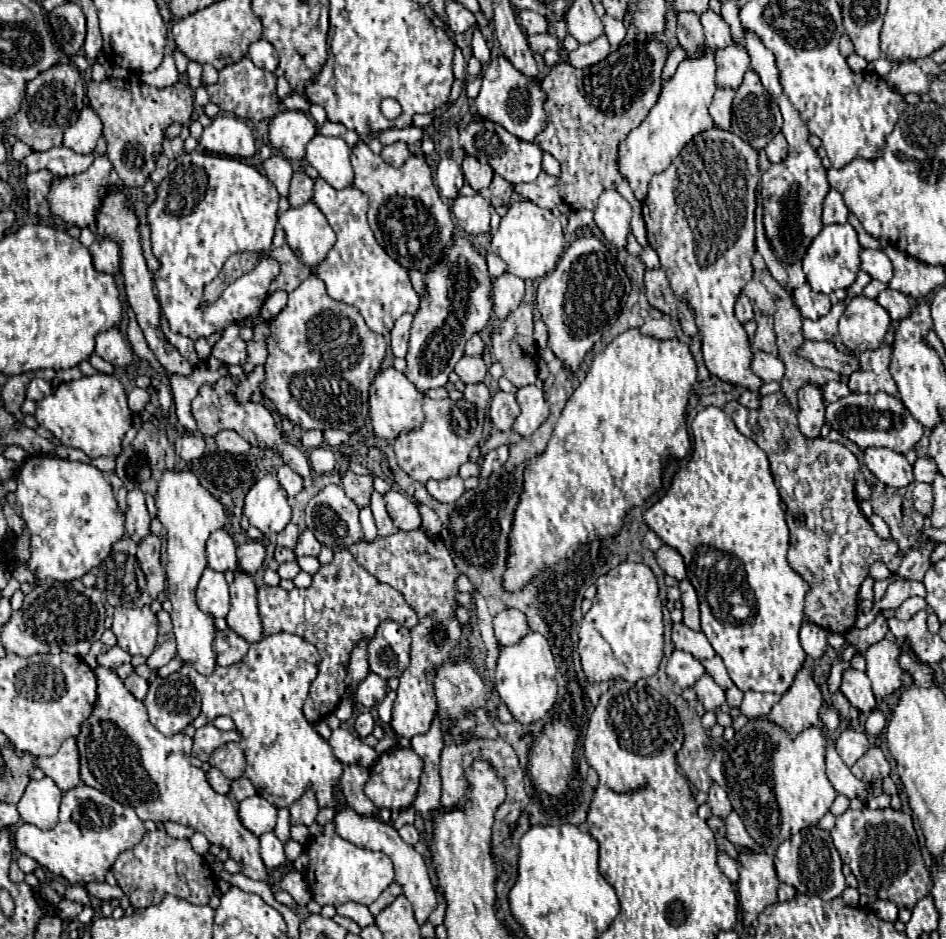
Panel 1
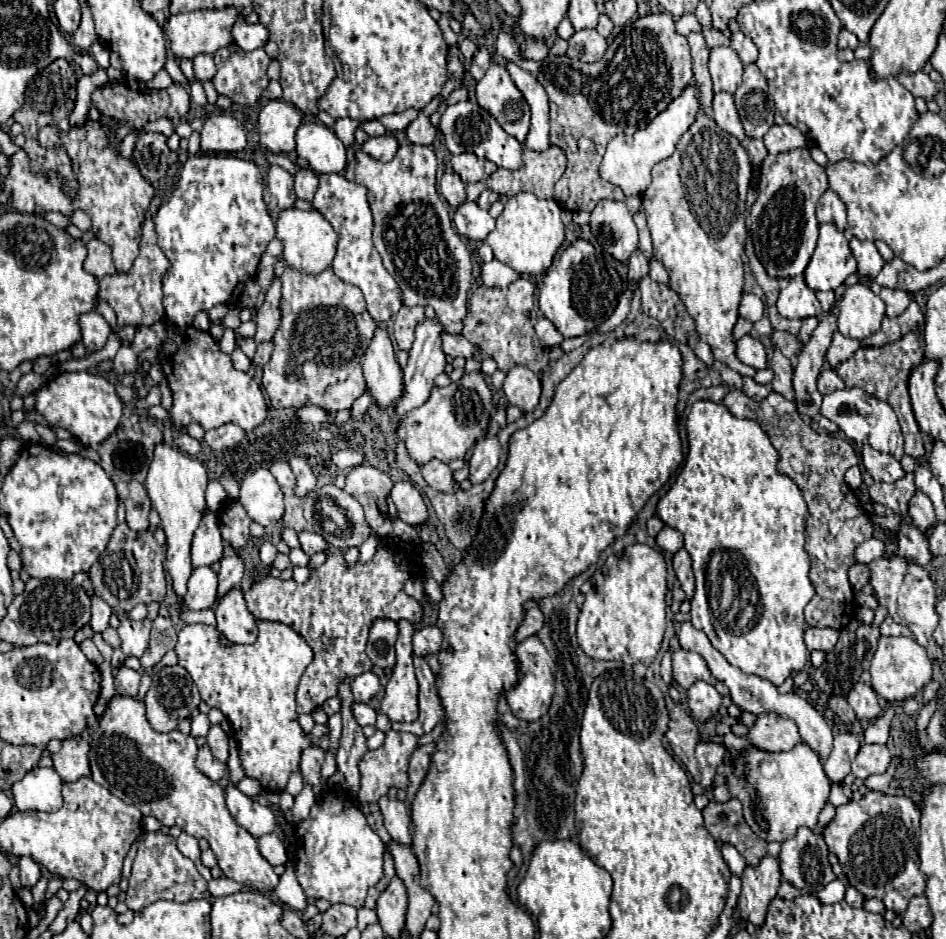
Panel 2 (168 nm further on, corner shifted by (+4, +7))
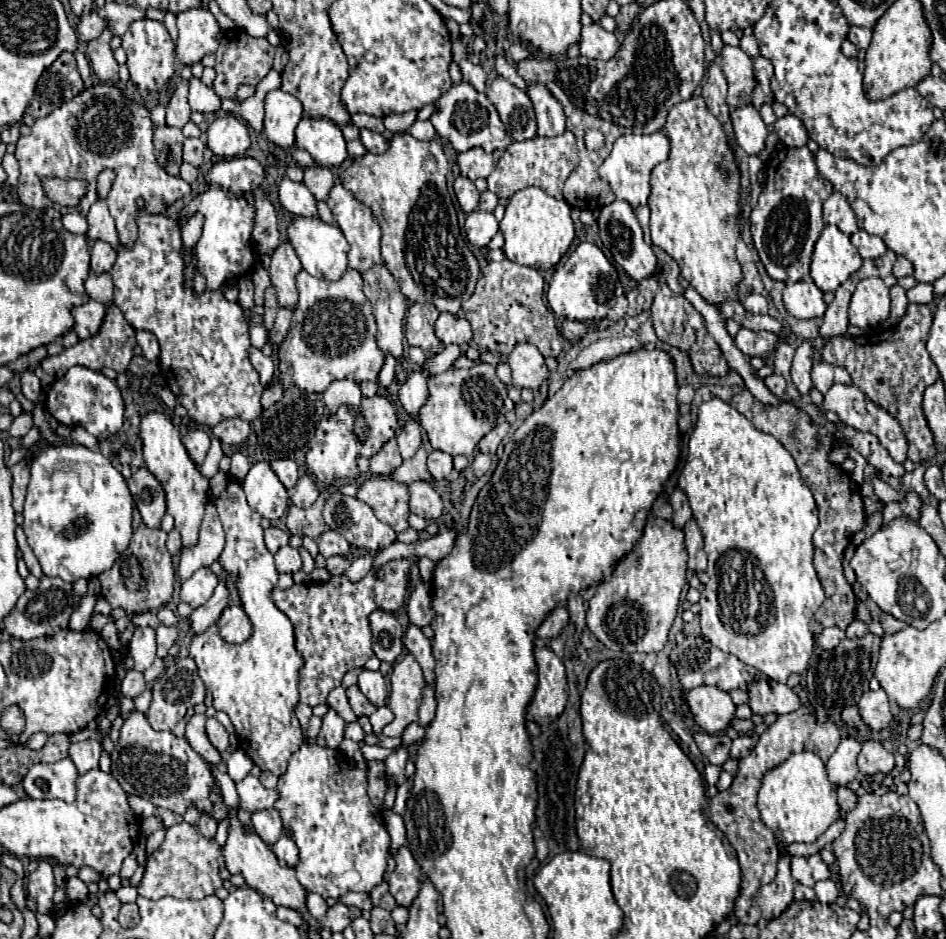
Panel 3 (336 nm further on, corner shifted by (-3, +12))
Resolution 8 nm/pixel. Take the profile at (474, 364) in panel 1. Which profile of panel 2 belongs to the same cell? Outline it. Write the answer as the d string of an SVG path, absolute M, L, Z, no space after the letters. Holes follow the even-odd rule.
M444 333L442 335L442 349L452 359L454 357L472 359L474 357L474 351L476 351L476 347L466 337L462 337L462 335L450 335L450 333Z

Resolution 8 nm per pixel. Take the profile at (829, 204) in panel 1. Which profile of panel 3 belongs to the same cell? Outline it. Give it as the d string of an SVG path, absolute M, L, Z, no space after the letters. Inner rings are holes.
M833 192L829 196L829 200L823 202L823 222L837 226L847 236L851 236L859 230L857 218L855 218L847 198L839 192Z

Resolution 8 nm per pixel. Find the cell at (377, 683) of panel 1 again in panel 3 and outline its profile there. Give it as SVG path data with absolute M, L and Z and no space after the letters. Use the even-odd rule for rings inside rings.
M363 670L359 674L357 686L361 688L361 692L367 696L367 700L375 706L385 706L387 704L387 686L385 686L385 678L381 672L371 672L371 670Z

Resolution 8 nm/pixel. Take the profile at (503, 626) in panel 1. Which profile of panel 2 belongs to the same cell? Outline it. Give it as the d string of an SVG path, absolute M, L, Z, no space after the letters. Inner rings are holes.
M528 605L528 607L524 609L524 619L522 619L520 627L518 627L516 633L514 633L514 641L520 643L520 641L524 641L526 637L538 633L540 627L542 627L542 621L544 621L542 611L536 609L536 605Z

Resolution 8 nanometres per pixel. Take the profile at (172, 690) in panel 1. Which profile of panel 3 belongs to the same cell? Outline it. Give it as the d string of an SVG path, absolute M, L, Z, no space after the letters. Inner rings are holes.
M189 656L177 658L153 682L153 700L151 700L151 706L147 710L147 720L149 720L153 730L173 730L177 726L177 722L185 716L185 712L189 708L193 708L195 704L203 702L203 698L205 698L205 686L203 686L203 680L197 674L195 660L189 658Z

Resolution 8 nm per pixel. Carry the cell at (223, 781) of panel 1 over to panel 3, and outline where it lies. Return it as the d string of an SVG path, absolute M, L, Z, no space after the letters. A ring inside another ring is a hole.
M193 714L189 720L187 720L187 726L185 726L185 738L187 742L191 744L191 748L201 754L201 758L213 766L217 766L221 762L221 754L213 748L213 744L207 740L207 734L205 734L205 720L207 716L205 714Z

